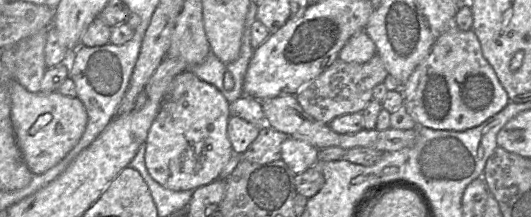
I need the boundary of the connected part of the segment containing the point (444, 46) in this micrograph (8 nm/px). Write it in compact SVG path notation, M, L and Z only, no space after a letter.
M454 27L439 36L428 55L418 64L399 90L403 96L403 105L417 123L417 127L435 130L465 131L477 127L510 102L495 71L483 57L479 40L473 30L460 31Z

